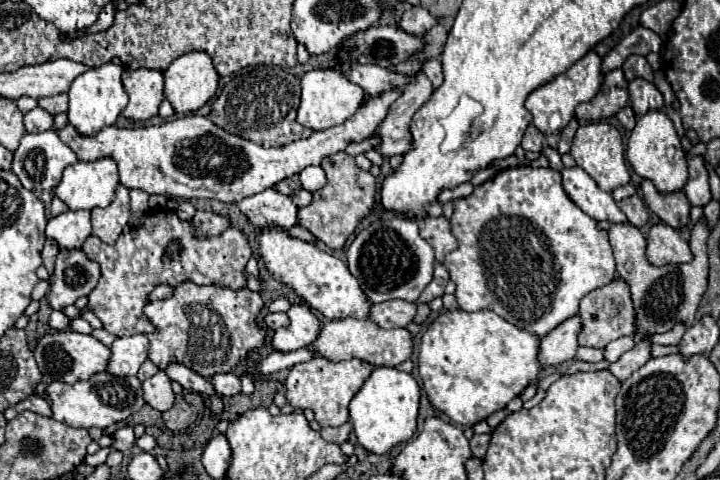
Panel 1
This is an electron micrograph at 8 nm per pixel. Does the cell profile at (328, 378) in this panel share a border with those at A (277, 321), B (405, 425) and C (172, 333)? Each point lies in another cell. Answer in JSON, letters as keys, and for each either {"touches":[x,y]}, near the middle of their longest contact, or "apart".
{"A":"apart","B":{"touches":[357,392]},"C":"apart"}

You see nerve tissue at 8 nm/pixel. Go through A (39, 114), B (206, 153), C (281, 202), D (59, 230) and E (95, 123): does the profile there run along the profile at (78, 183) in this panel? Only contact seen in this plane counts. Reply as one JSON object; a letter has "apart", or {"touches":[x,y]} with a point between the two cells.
{"A":"apart","B":{"touches":[102,158]},"C":"apart","D":{"touches":[79,209]},"E":"apart"}

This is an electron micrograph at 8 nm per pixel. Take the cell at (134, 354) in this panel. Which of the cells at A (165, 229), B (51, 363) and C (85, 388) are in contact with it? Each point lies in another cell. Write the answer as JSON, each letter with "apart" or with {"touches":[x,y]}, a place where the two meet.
{"A":{"touches":[131,335]},"B":{"touches":[109,359]},"C":{"touches":[118,376]}}

